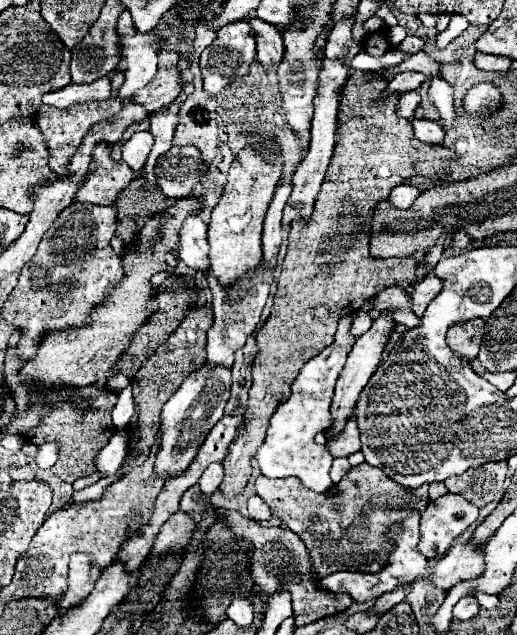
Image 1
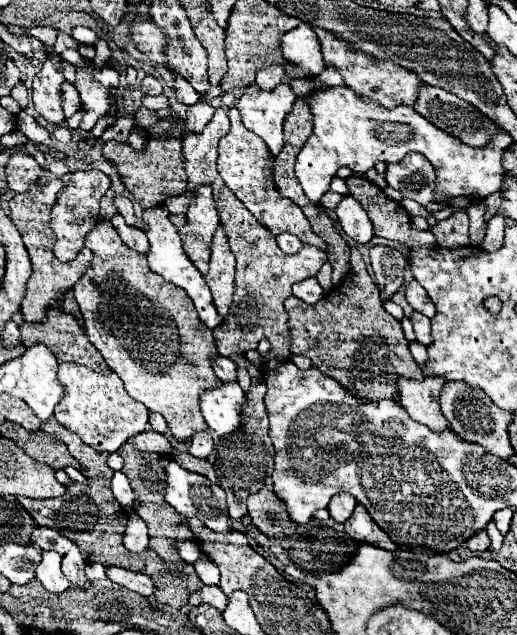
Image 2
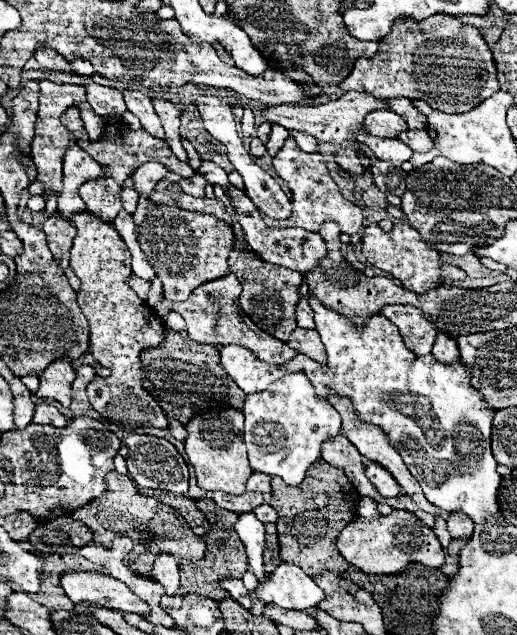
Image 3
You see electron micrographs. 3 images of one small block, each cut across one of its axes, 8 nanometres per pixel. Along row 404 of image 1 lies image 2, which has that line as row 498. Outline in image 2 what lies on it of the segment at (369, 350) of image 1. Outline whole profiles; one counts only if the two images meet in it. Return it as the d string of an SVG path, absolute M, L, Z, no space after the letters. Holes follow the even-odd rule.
M346 492L334 494L328 504L330 518L336 522L344 522L344 520L348 520L348 516L352 516L354 506L356 506L356 498L352 494L346 494Z

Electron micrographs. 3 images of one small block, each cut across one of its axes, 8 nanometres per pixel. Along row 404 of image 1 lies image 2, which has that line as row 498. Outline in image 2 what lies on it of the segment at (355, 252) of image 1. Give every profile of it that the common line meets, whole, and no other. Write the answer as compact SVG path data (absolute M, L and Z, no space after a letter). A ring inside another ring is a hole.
M264 486L254 496L248 496L246 506L252 524L270 538L284 538L296 530L296 522L288 518L286 506L276 498L272 486Z

